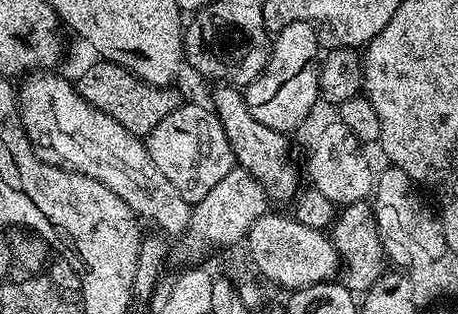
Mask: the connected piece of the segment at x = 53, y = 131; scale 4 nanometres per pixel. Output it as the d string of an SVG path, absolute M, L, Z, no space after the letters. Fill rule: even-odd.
M48 70L26 74L20 80L21 87L19 83L17 91L21 124L31 145L37 151L37 156L47 165L66 167L68 171L86 175L107 185L107 189L111 189L111 193L115 193L115 197L122 199L132 209L134 215L142 220L150 219L157 226L154 228L160 229L166 236L180 237L184 235L186 229L189 228L193 208L187 201L183 201L183 197L179 197L175 185L171 185L171 181L167 181L167 177L163 177L163 173L159 173L159 169L155 169L155 161L151 161L151 153L145 147L145 139L123 129L123 125L119 125L119 121L115 121L115 117L95 109L95 105L88 103L77 92L76 86L70 80L68 83L63 76L53 74L57 73Z

